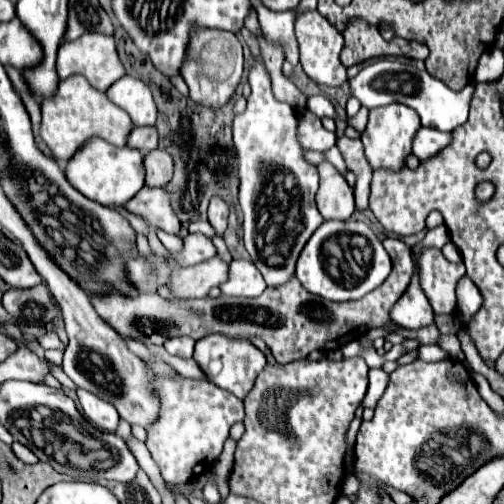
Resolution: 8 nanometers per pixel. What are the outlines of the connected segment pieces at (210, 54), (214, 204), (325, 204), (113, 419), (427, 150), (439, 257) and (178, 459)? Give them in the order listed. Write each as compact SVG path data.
M191 29L191 41L181 65L181 77L189 85L189 97L207 107L223 107L235 93L243 73L243 47L235 33L225 29Z
M213 197L209 203L209 223L217 235L223 235L227 229L227 215L229 215L227 203L219 197Z
M317 165L321 185L317 191L317 209L325 219L349 219L355 211L353 189L347 185L345 177L331 165Z
M77 389L77 397L83 407L83 415L89 423L93 423L99 431L117 431L119 415L115 413L113 405L107 405L107 401L99 401L99 397L87 393L85 389Z
M419 129L413 137L413 155L421 161L435 155L451 141L451 133L437 133L437 129Z
M423 249L419 257L419 283L435 315L457 311L457 283L465 275L465 265L449 263L441 249Z
M151 369L149 373L155 377L155 381L159 381L159 397L163 397L163 405L161 405L161 417L157 421L157 425L151 425L151 429L147 429L147 449L153 457L153 461L159 465L161 477L165 481L171 483L187 483L197 479L201 473L209 471L213 467L213 463L217 461L217 457L223 451L223 443L229 437L229 429L231 425L243 421L245 413L243 413L243 401L237 399L235 395L227 393L225 389L219 389L217 385L209 383L209 381L193 381L193 379L165 379L155 375Z

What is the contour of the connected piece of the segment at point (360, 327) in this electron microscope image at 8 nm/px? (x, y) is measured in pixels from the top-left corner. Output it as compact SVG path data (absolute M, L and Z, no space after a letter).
M387 237L383 241L385 251L393 261L393 275L387 281L367 293L359 301L333 303L323 297L317 297L303 289L297 279L291 279L287 285L279 289L267 287L261 297L255 299L239 299L239 297L205 297L205 299L187 299L187 301L167 301L161 295L135 295L123 297L119 293L87 293L91 305L99 313L99 317L109 323L119 335L135 339L143 345L163 345L171 337L187 335L195 341L221 333L231 339L263 339L277 363L291 363L305 359L311 351L335 351L355 337L365 335L369 329L395 325L389 317L389 311L399 301L399 297L407 291L411 277L415 273L415 259L409 245L405 245L397 237Z

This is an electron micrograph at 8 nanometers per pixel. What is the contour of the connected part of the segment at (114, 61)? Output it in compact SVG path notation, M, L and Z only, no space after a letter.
M85 33L83 37L75 41L63 41L57 55L57 73L61 79L67 79L71 75L83 75L95 89L107 91L117 79L125 75L125 67L117 55L115 37L103 35L103 33Z

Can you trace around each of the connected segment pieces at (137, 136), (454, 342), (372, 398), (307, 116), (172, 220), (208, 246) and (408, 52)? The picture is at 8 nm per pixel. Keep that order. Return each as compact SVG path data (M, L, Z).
M135 127L133 133L129 133L127 145L139 149L141 153L149 153L151 149L157 149L159 145L157 129L155 127Z
M441 335L441 347L457 361L463 361L465 355L463 355L463 349L461 349L461 343L455 335Z
M373 368L369 370L368 373L368 389L367 393L363 399L363 407L371 407L375 409L379 397L382 397L387 385L389 383L389 374L382 369Z
M305 111L299 119L299 143L311 151L327 151L335 145L335 133L329 133L317 115Z
M143 187L137 197L127 201L125 205L131 213L145 217L153 227L159 227L167 233L177 235L179 233L179 219L171 207L169 193L165 189L155 189L155 187Z
M189 233L183 239L183 249L179 253L171 253L171 259L177 267L185 267L185 265L193 265L193 263L201 263L209 257L213 257L215 245L211 243L209 237L205 237L203 233Z
M355 21L345 37L345 47L341 51L341 61L345 67L363 63L371 57L387 57L387 55L403 55L409 59L425 59L429 55L429 49L421 43L415 41L405 41L405 39L391 39L385 41L377 29L371 29L371 25Z

